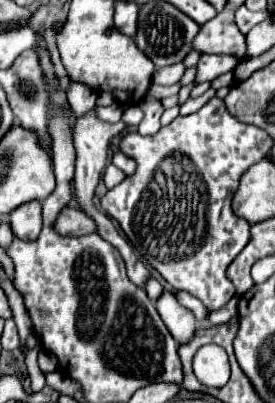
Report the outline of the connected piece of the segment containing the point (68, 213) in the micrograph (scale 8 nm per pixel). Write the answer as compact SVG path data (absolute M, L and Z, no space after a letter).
M64 208L54 222L54 230L62 236L84 236L94 232L96 224L82 210Z

